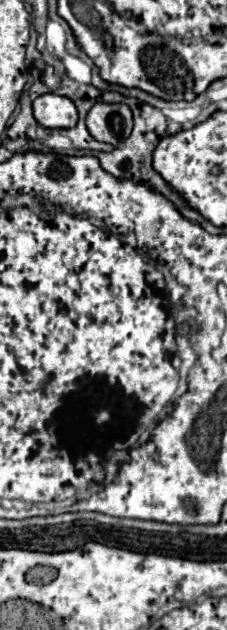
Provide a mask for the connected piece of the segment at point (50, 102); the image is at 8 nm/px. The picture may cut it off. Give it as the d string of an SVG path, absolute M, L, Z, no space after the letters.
M46 93L34 101L34 119L48 129L72 129L78 121L78 111L68 97Z

